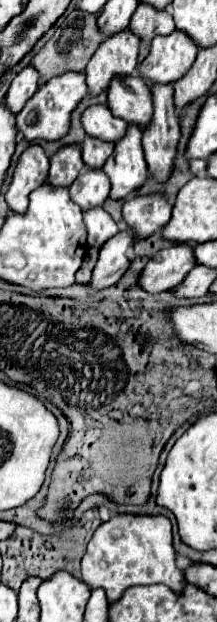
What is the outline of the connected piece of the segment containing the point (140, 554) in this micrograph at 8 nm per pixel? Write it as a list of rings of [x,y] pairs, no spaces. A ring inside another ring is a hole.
[[[113,515],[103,523],[87,545],[87,553],[81,561],[81,581],[89,589],[103,589],[107,601],[119,601],[123,591],[131,585],[163,583],[175,593],[185,587],[185,575],[175,565],[175,549],[171,539],[171,521],[163,515]],[[113,529],[121,529],[121,537],[113,537]]]

